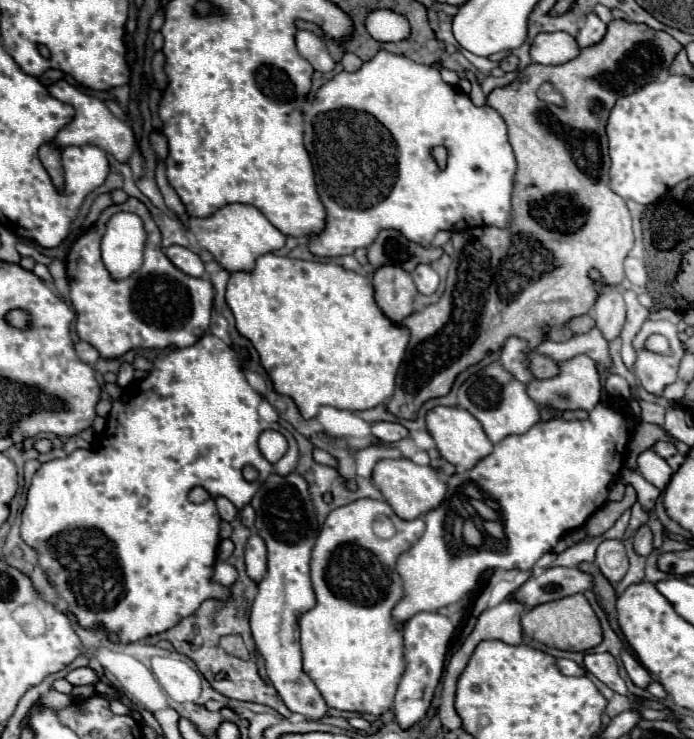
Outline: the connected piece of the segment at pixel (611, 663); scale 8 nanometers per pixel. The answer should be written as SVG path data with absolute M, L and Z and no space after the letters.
M586 654L584 668L590 674L594 674L600 682L604 682L608 688L612 688L614 692L630 696L626 682L618 672L618 664L612 654Z

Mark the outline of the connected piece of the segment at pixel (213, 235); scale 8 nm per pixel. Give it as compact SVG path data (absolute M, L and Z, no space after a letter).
M228 204L210 218L192 218L188 230L196 236L198 244L214 256L214 262L228 272L250 272L258 256L280 250L286 242L286 236L274 228L258 208L246 204Z

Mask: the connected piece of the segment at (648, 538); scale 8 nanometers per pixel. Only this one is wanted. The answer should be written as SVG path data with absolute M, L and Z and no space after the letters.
M642 524L638 530L636 530L636 536L634 536L634 550L642 556L648 556L652 552L652 530L648 528L648 524Z

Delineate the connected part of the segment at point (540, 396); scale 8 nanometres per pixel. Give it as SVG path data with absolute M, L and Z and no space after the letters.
M576 356L572 360L560 362L560 374L548 380L532 380L528 384L528 392L530 398L538 402L538 406L552 406L560 412L564 410L578 410L584 408L586 412L590 412L594 408L594 404L600 402L600 378L598 378L598 370L592 358L588 356Z

